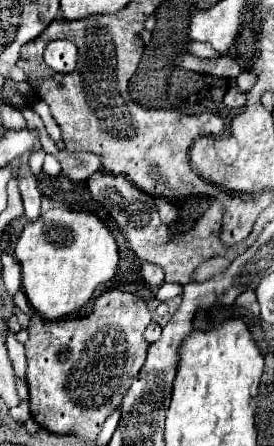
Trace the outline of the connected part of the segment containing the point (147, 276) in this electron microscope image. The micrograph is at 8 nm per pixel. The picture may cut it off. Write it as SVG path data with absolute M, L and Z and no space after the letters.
M143 263L141 265L141 275L147 285L159 285L163 283L163 269L153 265L153 263Z

